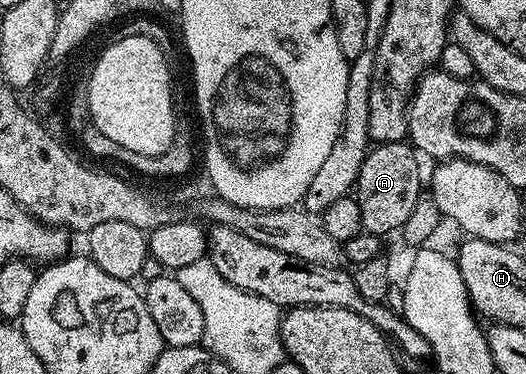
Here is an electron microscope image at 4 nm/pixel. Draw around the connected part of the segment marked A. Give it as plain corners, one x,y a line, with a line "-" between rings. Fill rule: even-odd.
384,141
367,152
356,186
360,219
365,232
387,235
397,234
401,230
424,189
424,177
418,174
417,159
415,150
406,141

